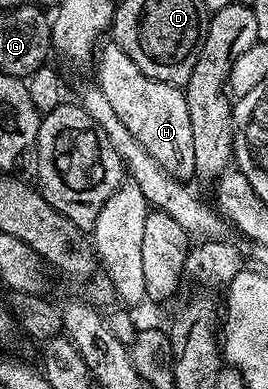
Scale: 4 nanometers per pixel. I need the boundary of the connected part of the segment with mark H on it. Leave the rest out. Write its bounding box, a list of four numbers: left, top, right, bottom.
[94,41,196,180]

